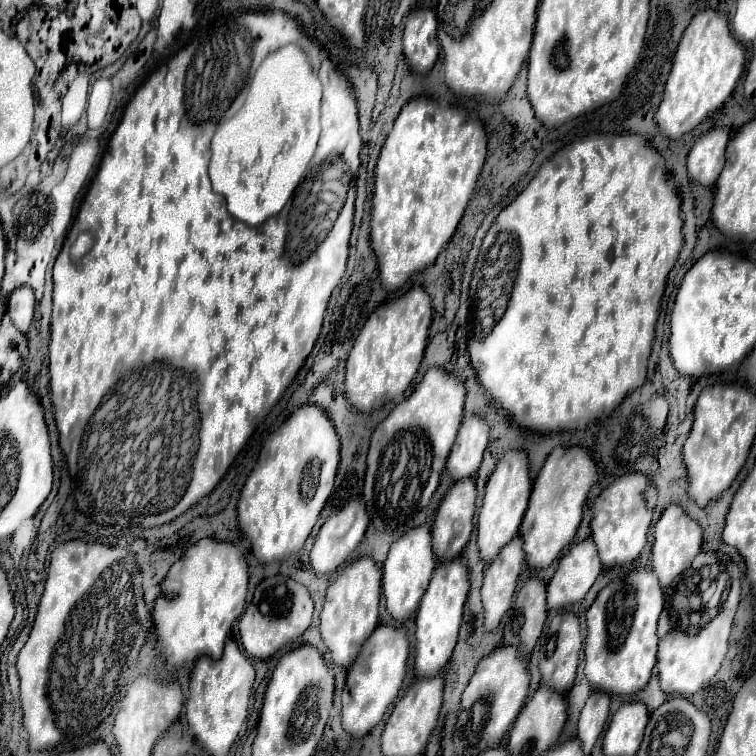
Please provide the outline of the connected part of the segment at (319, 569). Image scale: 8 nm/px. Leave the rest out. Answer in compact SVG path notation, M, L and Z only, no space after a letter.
M356 499L354 503L348 503L344 509L340 509L336 515L328 517L328 521L322 525L312 553L310 553L310 565L314 569L316 575L328 575L334 573L342 563L346 563L346 559L354 553L354 549L360 545L364 533L368 527L368 515L366 515L366 507L362 507L362 499Z

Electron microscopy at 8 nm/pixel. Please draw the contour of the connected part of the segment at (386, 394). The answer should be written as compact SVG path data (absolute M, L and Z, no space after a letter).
M414 287L406 295L380 305L370 315L366 327L362 327L358 339L354 341L346 363L344 391L354 409L370 413L402 395L412 385L428 343L430 323L430 295L422 287Z

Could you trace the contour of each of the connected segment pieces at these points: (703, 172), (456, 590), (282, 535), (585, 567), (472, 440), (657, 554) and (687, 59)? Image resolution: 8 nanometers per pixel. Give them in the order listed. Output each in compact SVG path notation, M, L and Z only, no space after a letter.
M714 127L702 135L688 155L688 177L702 187L714 187L722 167L724 151L730 141L728 127Z
M460 559L438 565L434 569L434 579L430 579L428 591L422 597L420 609L416 613L416 657L414 669L418 677L438 675L450 661L454 645L458 641L458 631L462 623L464 601L468 595L468 569Z
M304 405L296 409L278 431L274 431L258 457L258 463L254 465L248 481L242 487L240 499L238 499L238 525L244 533L244 537L252 545L252 553L260 563L272 563L282 561L294 553L298 553L312 527L316 525L316 519L320 511L324 509L332 489L334 489L334 477L340 463L340 441L334 431L332 421L328 419L326 411L318 405Z
M592 539L572 545L570 551L560 559L556 573L548 583L548 609L560 609L564 605L582 601L600 571L602 563Z
M478 415L464 417L446 463L446 471L454 481L476 475L482 463L482 455L488 447L488 433L490 433L490 427L486 419Z
M670 505L654 527L654 545L652 545L652 569L662 587L668 587L686 567L690 567L692 559L700 553L700 545L702 545L700 525L694 519L690 519L678 505Z
M712 9L698 13L680 39L672 71L664 87L662 103L654 115L660 131L670 139L680 139L700 125L732 95L736 81L744 71L744 63L744 49L730 35L726 15Z

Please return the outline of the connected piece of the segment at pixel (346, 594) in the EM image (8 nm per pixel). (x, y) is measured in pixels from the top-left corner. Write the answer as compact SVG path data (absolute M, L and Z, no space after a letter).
M372 557L356 559L354 563L344 565L326 593L326 603L320 613L320 631L326 649L332 655L332 661L340 667L350 667L360 653L364 641L378 627L378 601L382 587L382 569L374 563Z

